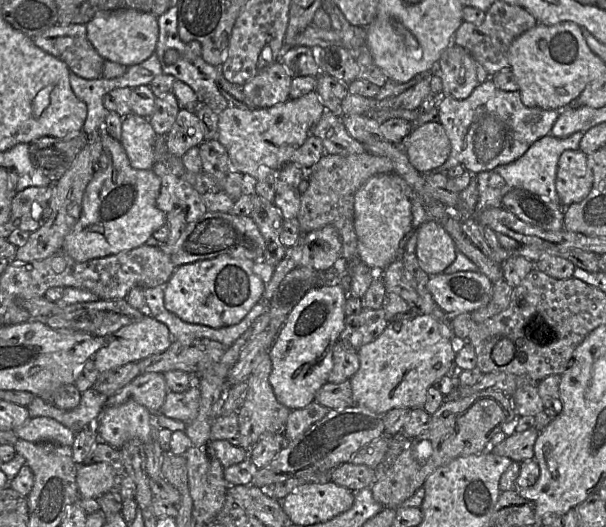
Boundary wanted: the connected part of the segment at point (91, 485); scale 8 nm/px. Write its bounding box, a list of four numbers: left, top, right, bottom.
[76,462,121,499]

